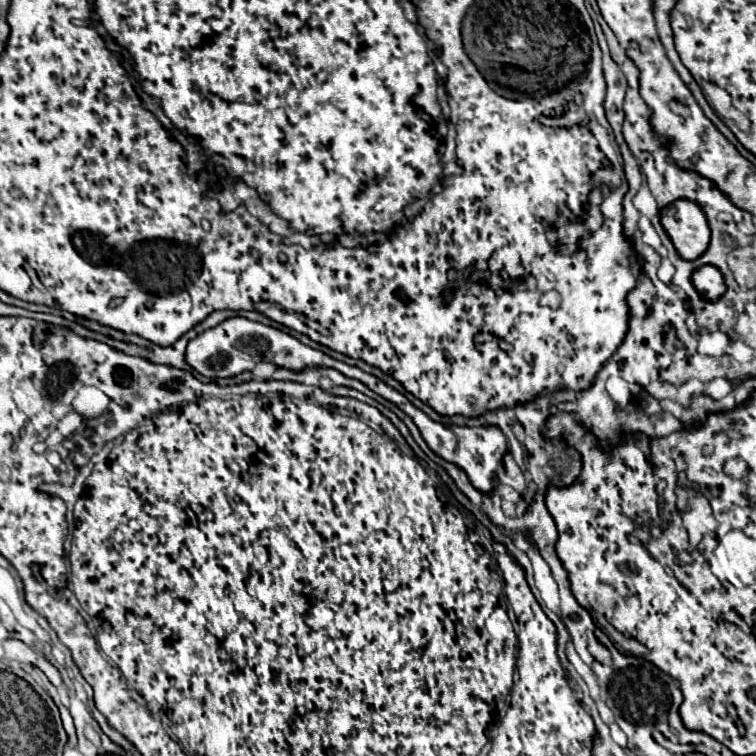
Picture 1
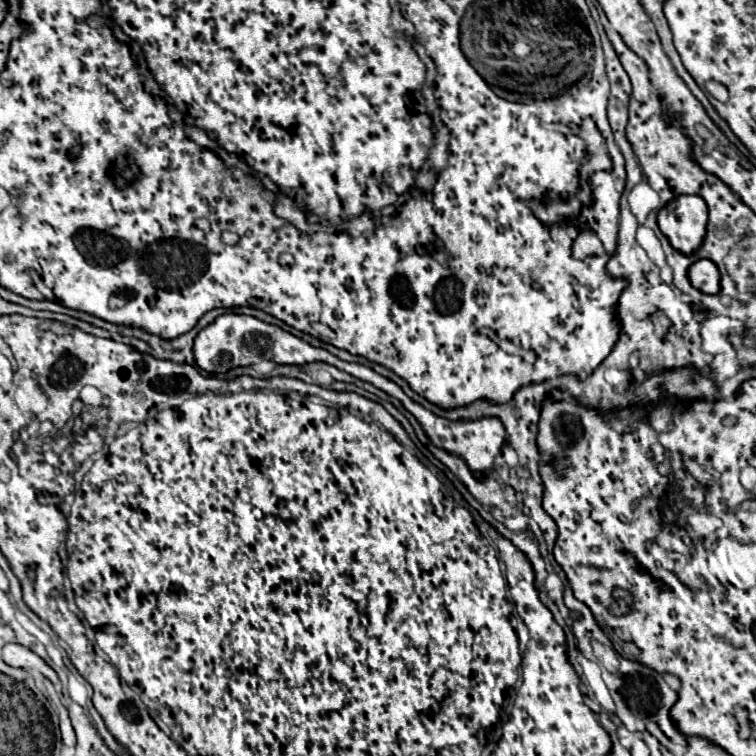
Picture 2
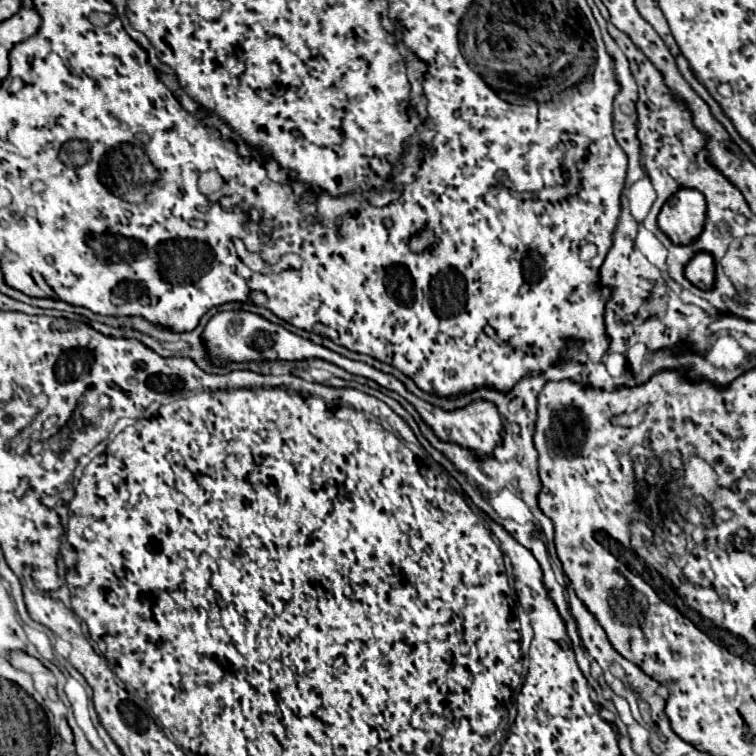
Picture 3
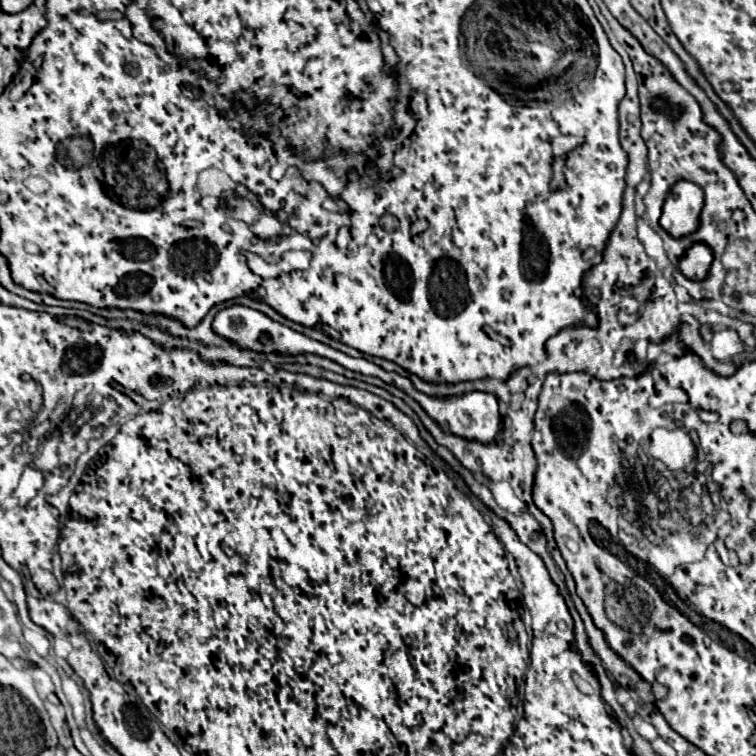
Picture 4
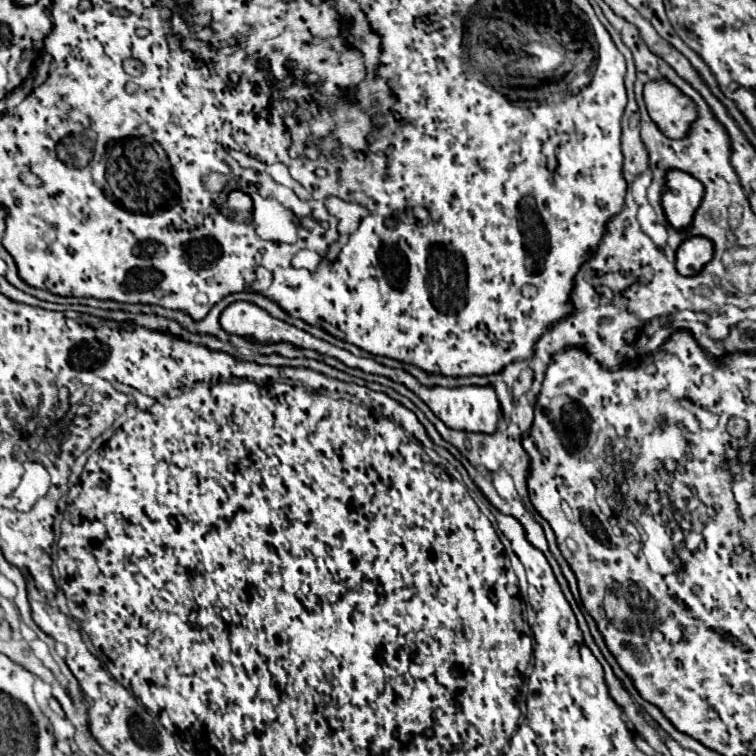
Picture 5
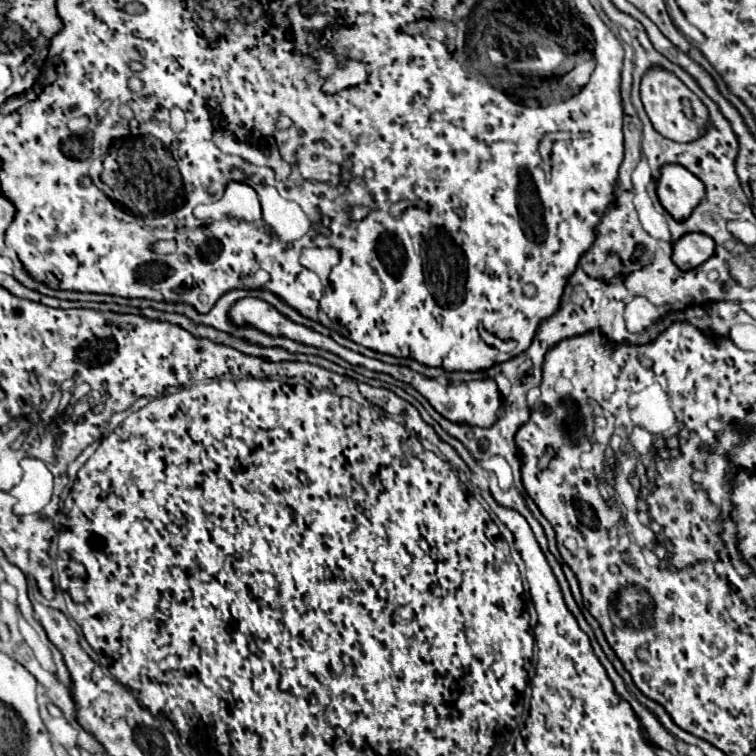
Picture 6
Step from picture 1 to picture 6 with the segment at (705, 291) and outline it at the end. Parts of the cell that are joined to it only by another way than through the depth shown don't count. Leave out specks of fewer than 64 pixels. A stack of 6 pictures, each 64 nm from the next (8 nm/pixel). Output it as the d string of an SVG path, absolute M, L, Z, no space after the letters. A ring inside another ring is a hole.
M688 232L672 244L672 260L680 270L692 270L714 254L714 240L702 232Z

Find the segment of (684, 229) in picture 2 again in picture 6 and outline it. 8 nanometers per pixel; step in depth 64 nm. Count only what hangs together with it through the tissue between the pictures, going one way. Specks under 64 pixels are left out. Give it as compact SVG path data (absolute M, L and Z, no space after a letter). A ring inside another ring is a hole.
M666 164L660 170L656 192L658 192L660 204L676 220L684 220L692 214L692 210L704 198L704 184L684 166Z

